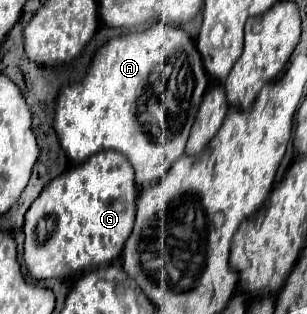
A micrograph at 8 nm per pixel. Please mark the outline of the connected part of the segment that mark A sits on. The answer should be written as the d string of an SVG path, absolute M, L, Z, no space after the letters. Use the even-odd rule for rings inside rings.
M152 25L146 31L110 39L94 55L94 61L82 83L64 87L60 91L60 99L56 101L56 133L60 135L60 143L68 157L76 163L82 163L94 153L106 149L124 153L136 171L136 185L150 187L164 177L164 173L172 167L172 163L180 155L184 155L186 139L206 87L208 75L202 65L202 57L194 47L194 41L188 37L188 33L170 25ZM156 67L158 67L158 95L152 95L152 111L138 111L136 103L150 89L152 73Z

